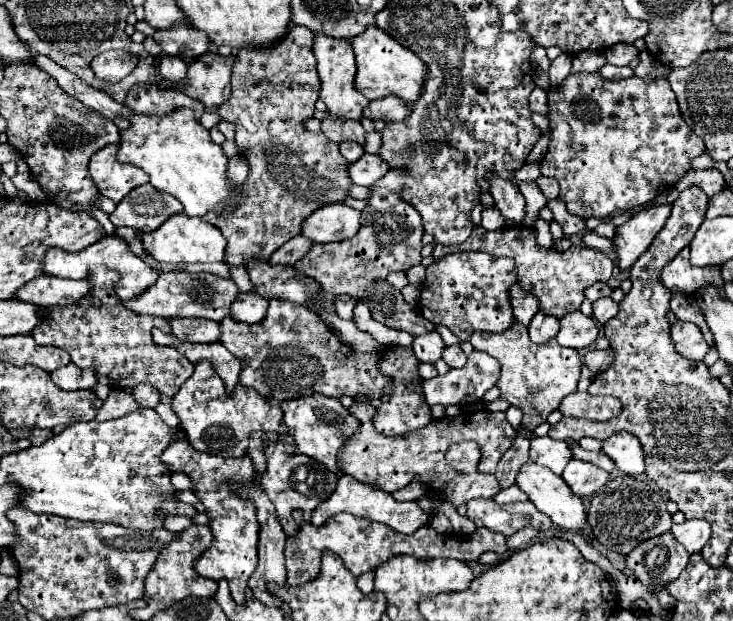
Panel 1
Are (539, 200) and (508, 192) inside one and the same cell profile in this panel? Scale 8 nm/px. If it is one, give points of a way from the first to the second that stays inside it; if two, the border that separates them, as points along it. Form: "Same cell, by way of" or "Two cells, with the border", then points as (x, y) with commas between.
Two cells, with the border (516, 182), (516, 184), (519, 186), (519, 189), (521, 190), (521, 193), (523, 194), (524, 202), (526, 202), (527, 214), (524, 218), (524, 226)

